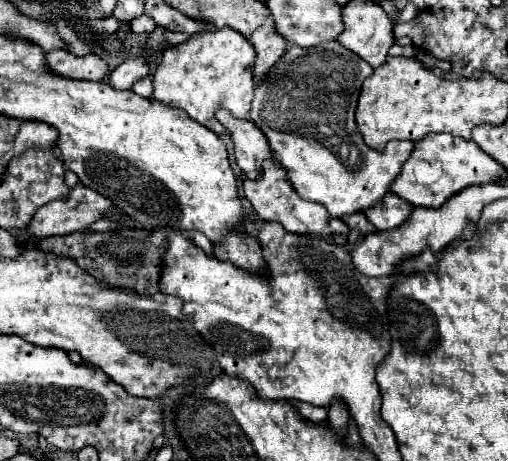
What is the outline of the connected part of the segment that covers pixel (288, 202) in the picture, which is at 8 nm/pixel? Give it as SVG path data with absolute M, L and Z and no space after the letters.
M263 160L263 176L259 176L259 180L243 178L243 192L245 192L245 198L251 202L251 206L255 208L255 212L259 214L259 218L279 222L279 224L283 224L283 228L287 232L315 234L315 236L323 236L323 238L327 238L331 234L349 232L347 224L341 218L331 216L327 212L327 208L323 208L323 204L301 200L297 196L297 192L291 188L289 180L285 178L285 172L281 168L277 168L275 164L271 164L271 160Z

